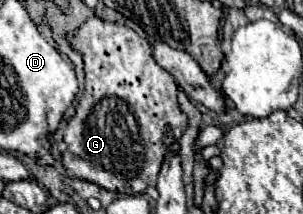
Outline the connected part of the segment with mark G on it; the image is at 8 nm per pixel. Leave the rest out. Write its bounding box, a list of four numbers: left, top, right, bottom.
[63,18,187,194]

